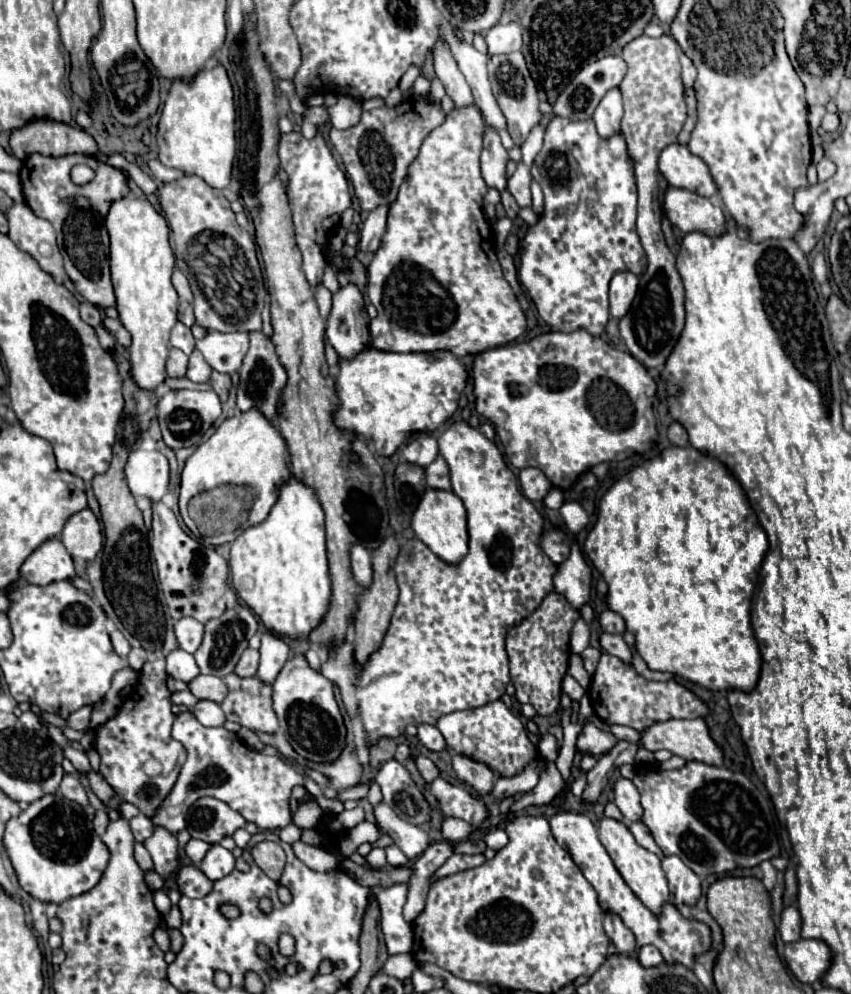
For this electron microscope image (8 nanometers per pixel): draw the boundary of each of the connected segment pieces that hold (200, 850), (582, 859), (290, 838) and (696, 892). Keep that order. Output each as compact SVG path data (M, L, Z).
M191 838L191 840L187 842L187 846L185 846L185 854L191 858L191 862L193 862L195 866L199 866L199 862L203 860L203 856L207 854L209 848L211 848L211 844L207 844L207 842L203 842L203 840Z
M565 810L553 814L551 816L551 832L553 832L555 840L559 842L559 846L563 846L571 854L575 864L581 868L583 876L597 890L601 908L619 914L623 918L623 922L631 928L631 932L635 934L635 940L637 940L637 944L635 944L637 950L647 946L647 944L653 944L663 954L665 962L671 962L671 964L673 962L681 962L685 966L691 966L693 958L699 952L709 950L709 946L711 946L711 932L709 932L709 928L705 924L701 924L697 920L691 920L691 918L683 918L673 904L667 904L663 914L655 916L639 902L639 898L635 898L635 894L629 890L629 886L623 882L621 874L613 866L607 850L599 842L597 828L593 826L593 822L585 814L565 812Z
M289 822L285 828L281 828L279 830L279 838L283 840L283 842L287 842L287 844L295 844L299 838L301 838L301 828L295 824L295 822Z
M665 856L661 860L663 872L669 880L669 890L675 904L693 906L701 896L701 880L699 876L687 868L679 856Z

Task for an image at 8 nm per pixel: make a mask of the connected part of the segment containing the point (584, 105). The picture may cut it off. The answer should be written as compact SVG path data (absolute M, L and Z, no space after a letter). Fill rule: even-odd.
M607 56L607 58L601 58L593 64L587 64L567 86L565 90L557 96L555 104L553 104L553 114L555 116L561 116L561 118L577 118L577 120L589 120L593 118L593 112L595 108L599 106L601 98L615 86L621 84L623 76L627 72L627 66L625 62L619 58L619 56Z

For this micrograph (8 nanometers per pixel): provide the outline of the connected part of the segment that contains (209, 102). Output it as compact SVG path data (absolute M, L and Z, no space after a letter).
M223 66L201 70L191 84L173 82L157 126L157 156L169 168L201 176L213 188L227 188L235 158L233 88Z

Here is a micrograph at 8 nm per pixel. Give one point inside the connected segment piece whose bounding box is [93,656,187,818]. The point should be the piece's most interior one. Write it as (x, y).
(140, 761)

